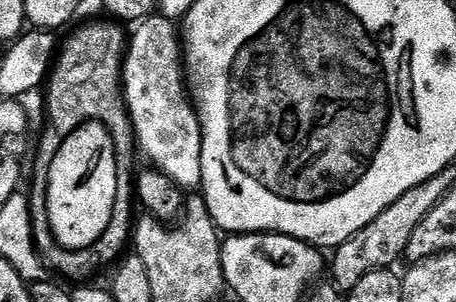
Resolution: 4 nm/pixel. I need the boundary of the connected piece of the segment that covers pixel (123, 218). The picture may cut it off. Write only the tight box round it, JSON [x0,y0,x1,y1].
[27,21,137,233]

